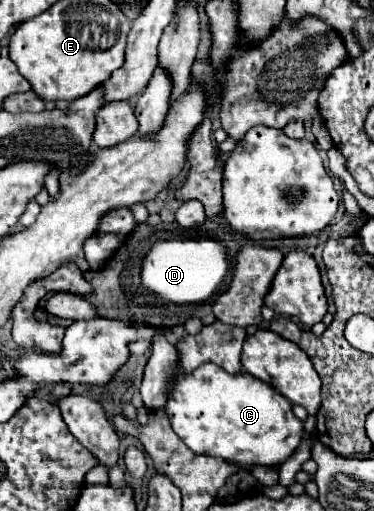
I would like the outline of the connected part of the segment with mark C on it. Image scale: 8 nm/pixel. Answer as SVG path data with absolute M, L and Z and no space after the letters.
M214 363L200 365L192 375L184 373L184 369L178 365L178 369L174 371L174 383L166 403L166 411L176 435L194 453L222 458L230 463L236 461L240 465L280 467L296 451L304 437L304 425L292 413L292 403L286 397L282 397L274 387L248 373L230 375Z

